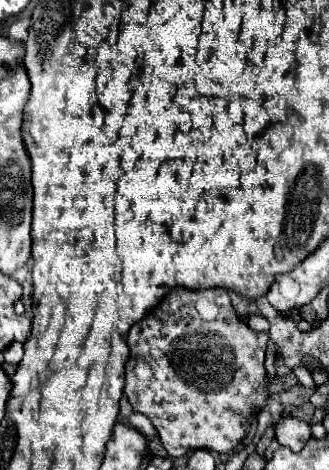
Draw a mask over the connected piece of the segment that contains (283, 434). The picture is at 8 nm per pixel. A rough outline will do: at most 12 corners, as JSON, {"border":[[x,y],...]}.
{"border":[[280,416],[276,440],[300,452],[312,438],[310,424],[296,416]]}

